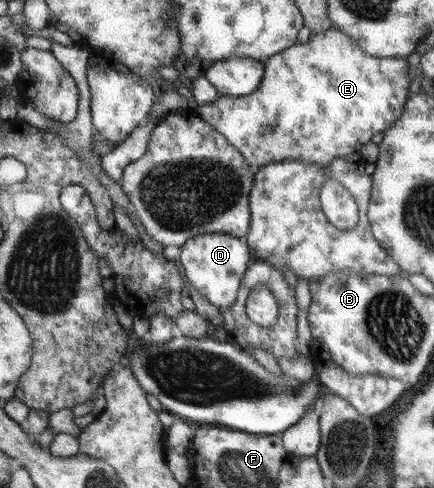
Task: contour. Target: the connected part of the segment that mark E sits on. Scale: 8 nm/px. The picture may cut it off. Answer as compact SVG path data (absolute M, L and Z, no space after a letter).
M333 25L320 34L312 34L306 43L299 43L292 45L290 48L284 49L282 52L276 53L264 62L266 66L266 74L263 78L263 83L257 91L252 92L252 95L248 96L225 96L221 95L216 101L198 105L194 110L199 113L199 116L207 121L216 131L223 134L227 138L228 142L234 145L243 155L246 157L248 164L254 167L263 167L270 163L280 162L284 159L299 160L302 163L317 164L319 167L328 167L329 164L340 157L346 157L348 154L354 152L360 152L360 149L365 144L368 144L372 137L380 132L385 133L388 128L396 123L396 120L400 119L400 115L404 110L404 104L408 100L410 90L410 78L409 78L409 62L404 57L397 58L382 58L368 56L357 44L357 41L351 36L344 34L340 29Z

